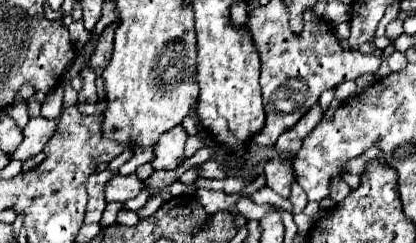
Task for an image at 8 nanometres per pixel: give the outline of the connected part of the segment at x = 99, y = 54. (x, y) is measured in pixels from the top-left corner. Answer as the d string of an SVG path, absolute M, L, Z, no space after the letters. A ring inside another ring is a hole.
M108 25L102 33L100 33L100 37L98 37L98 43L96 43L96 51L94 51L94 55L92 55L92 59L90 59L90 67L94 69L94 73L96 73L96 85L98 85L98 93L100 93L100 97L104 97L104 81L102 81L102 71L106 69L106 65L108 65L108 61L110 61L110 57L112 57L112 35L114 35L114 25Z

